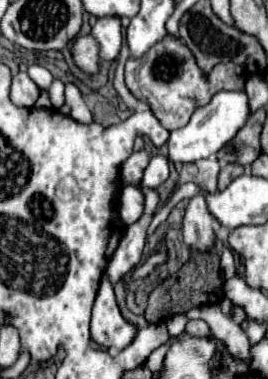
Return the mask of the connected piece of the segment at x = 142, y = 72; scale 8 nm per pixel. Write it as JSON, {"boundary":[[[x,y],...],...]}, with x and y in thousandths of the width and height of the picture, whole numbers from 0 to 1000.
{"boundary":[[[623,92],[608,108],[593,108],[593,119],[571,119],[526,156],[474,166],[474,187],[466,187],[474,214],[466,219],[511,261],[549,266],[549,245],[563,245],[608,293],[608,298],[571,298],[571,303],[593,314],[593,325],[616,340],[646,346],[646,340],[698,330],[713,298],[735,282],[772,277],[772,266],[787,266],[787,256],[810,240],[907,235],[914,230],[914,182],[907,177],[862,172],[858,161],[817,166],[791,185],[765,203],[750,193],[750,182],[728,172],[728,150],[713,150],[713,135],[683,119],[683,108]]]}

